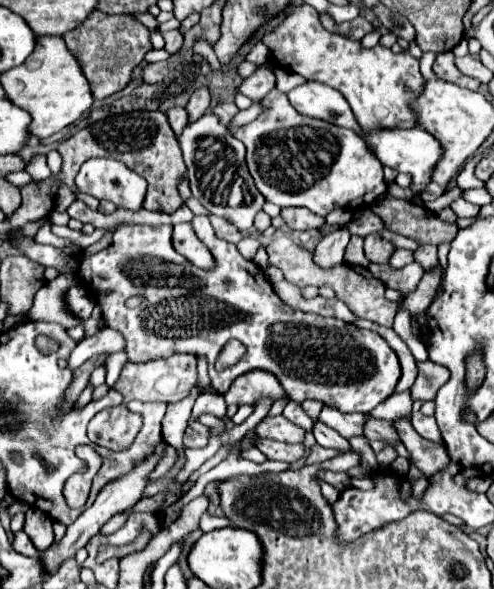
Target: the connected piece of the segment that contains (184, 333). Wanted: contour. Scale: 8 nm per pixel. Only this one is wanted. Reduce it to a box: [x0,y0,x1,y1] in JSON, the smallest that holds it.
[77,216,401,414]

